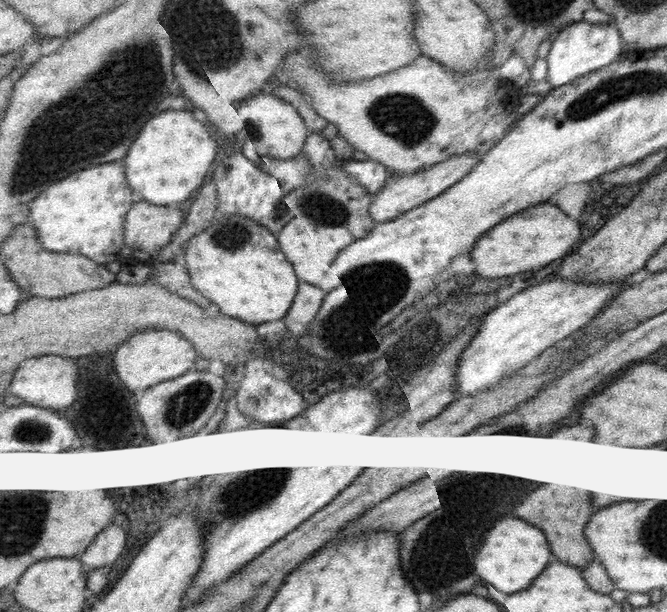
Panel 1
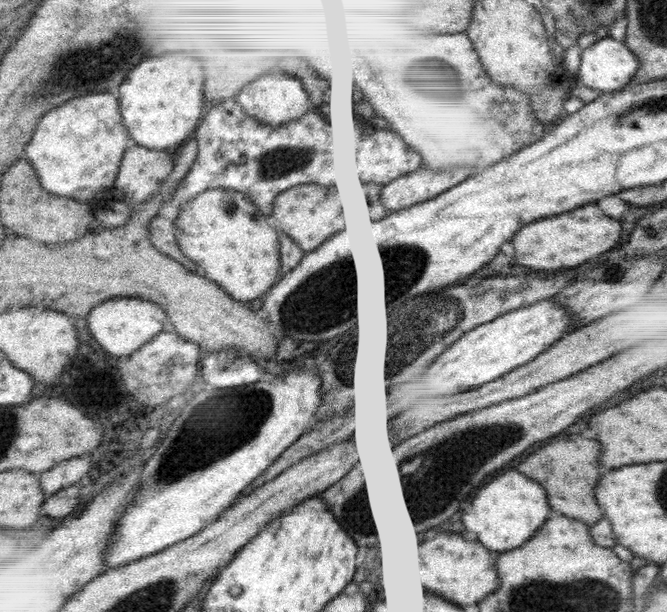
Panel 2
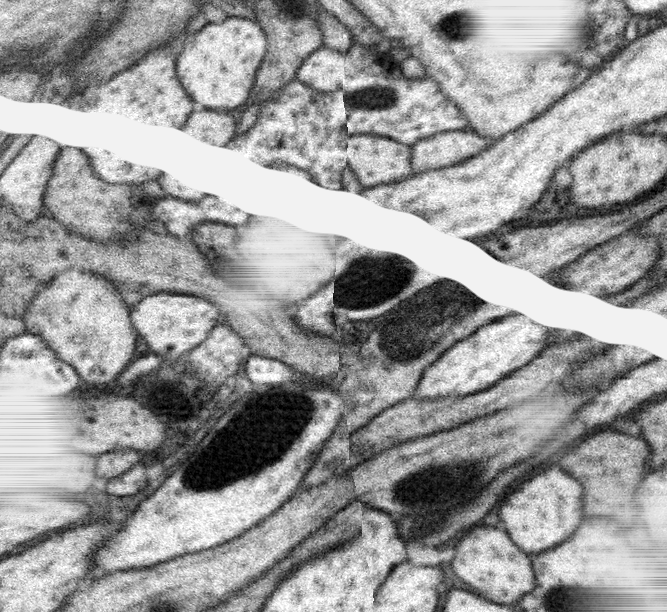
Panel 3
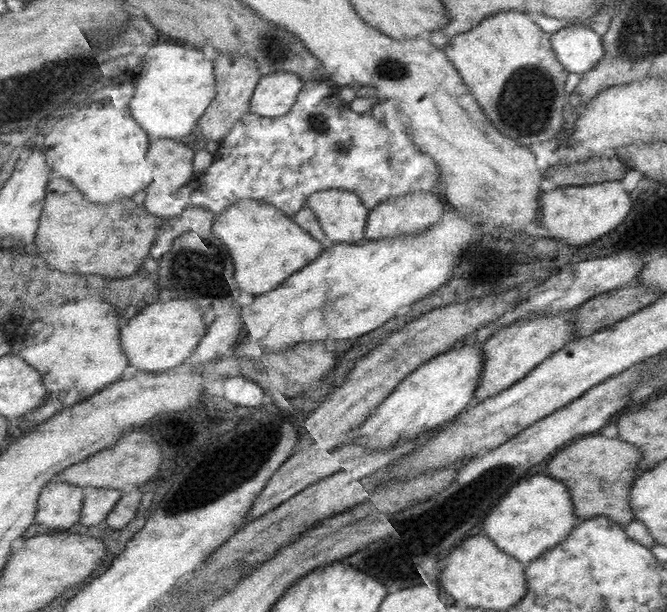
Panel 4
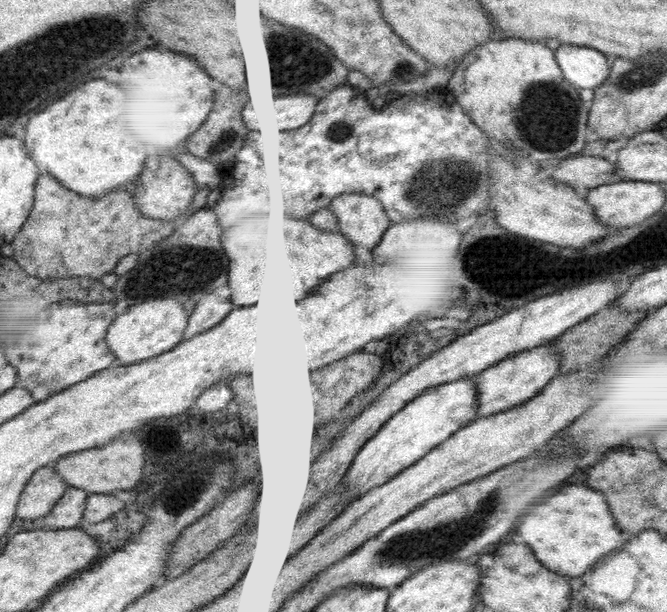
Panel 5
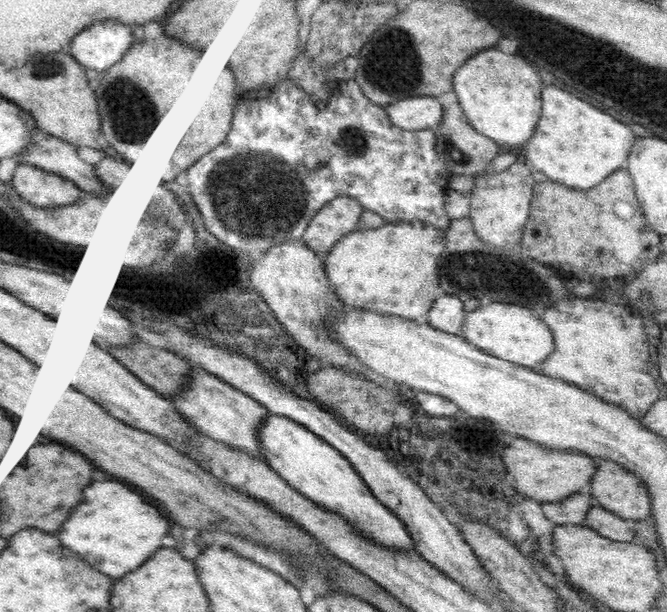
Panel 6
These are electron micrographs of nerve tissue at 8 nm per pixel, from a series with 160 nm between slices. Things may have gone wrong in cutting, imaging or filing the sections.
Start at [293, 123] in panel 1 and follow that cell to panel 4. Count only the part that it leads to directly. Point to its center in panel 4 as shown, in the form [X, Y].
[276, 96]

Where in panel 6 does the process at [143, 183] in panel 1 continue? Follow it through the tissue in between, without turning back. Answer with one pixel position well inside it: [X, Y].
[497, 92]

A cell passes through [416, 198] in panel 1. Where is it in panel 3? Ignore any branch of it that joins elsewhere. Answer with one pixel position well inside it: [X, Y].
[452, 147]

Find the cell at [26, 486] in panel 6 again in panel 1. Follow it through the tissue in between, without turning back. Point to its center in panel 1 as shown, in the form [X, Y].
[561, 511]

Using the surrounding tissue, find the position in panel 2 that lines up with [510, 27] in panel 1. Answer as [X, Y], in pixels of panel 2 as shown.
[549, 23]

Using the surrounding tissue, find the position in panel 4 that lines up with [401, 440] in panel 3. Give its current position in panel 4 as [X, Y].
[375, 461]

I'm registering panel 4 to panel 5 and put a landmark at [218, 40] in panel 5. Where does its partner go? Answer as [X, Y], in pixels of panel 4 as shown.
[222, 22]

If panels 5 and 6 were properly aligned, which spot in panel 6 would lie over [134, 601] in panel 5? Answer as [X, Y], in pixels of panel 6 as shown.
[526, 600]

